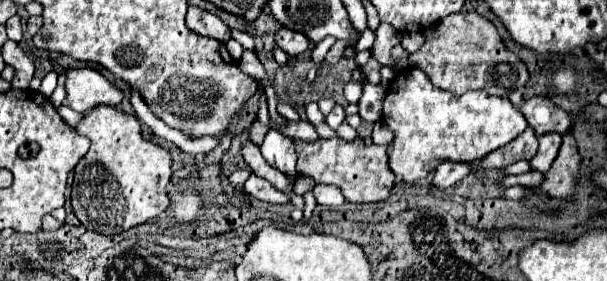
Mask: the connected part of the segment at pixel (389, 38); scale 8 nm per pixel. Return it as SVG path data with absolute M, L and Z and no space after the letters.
M380 23L380 27L376 29L376 41L372 45L372 57L380 63L380 65L396 65L394 59L390 57L390 51L394 45L398 45L400 39L398 39L398 33L394 31L392 25L388 23Z

